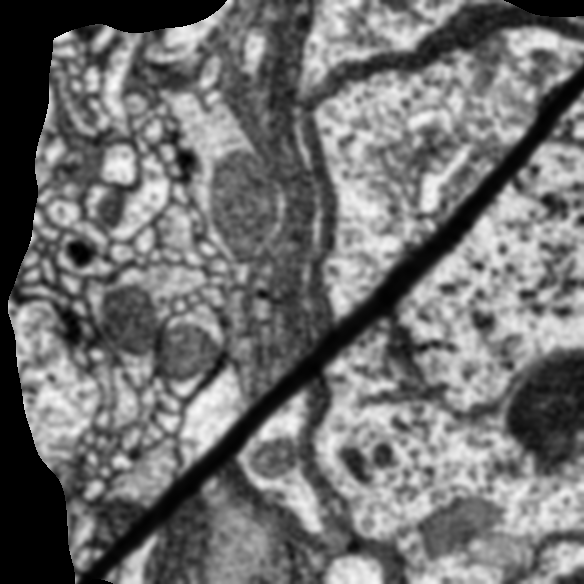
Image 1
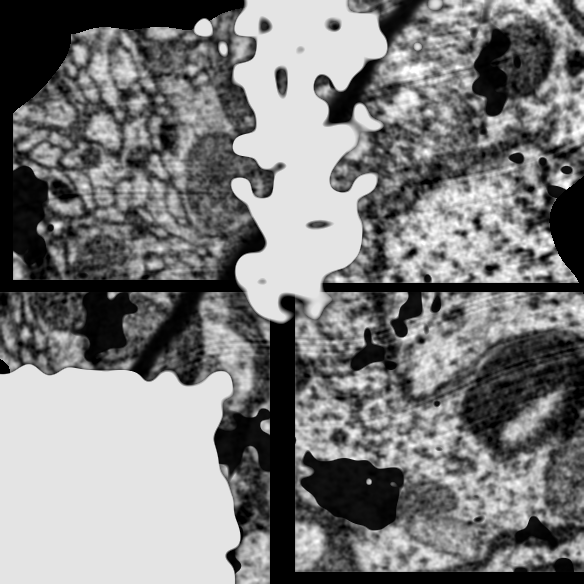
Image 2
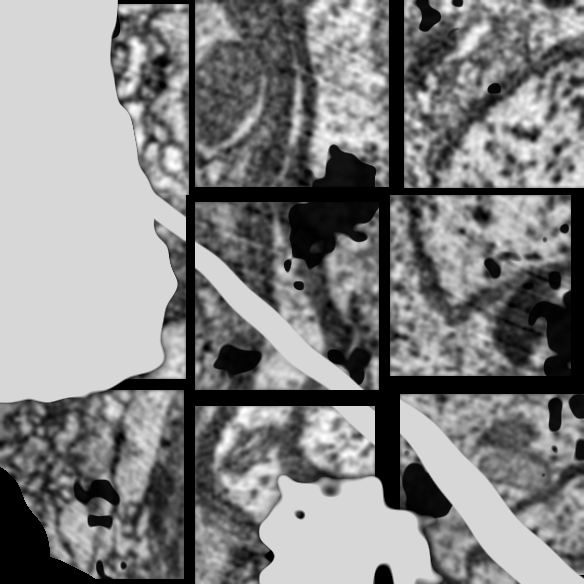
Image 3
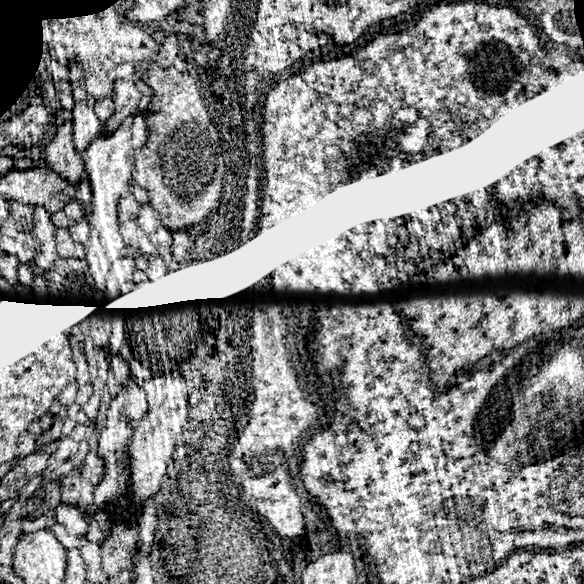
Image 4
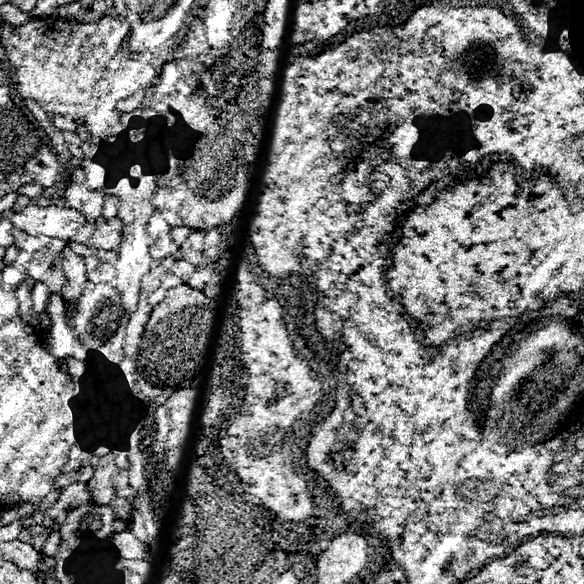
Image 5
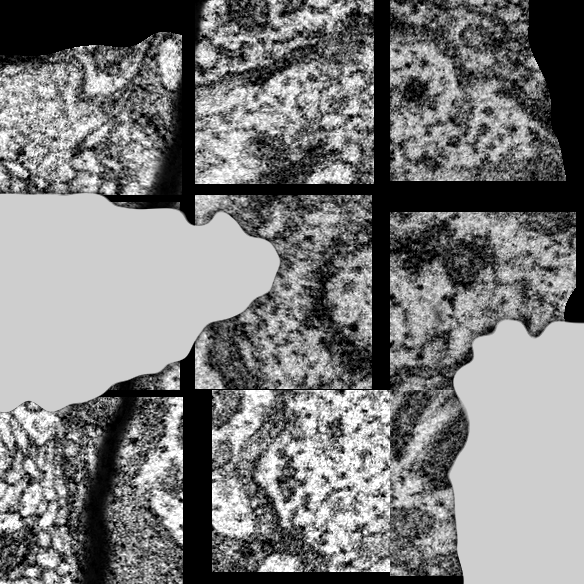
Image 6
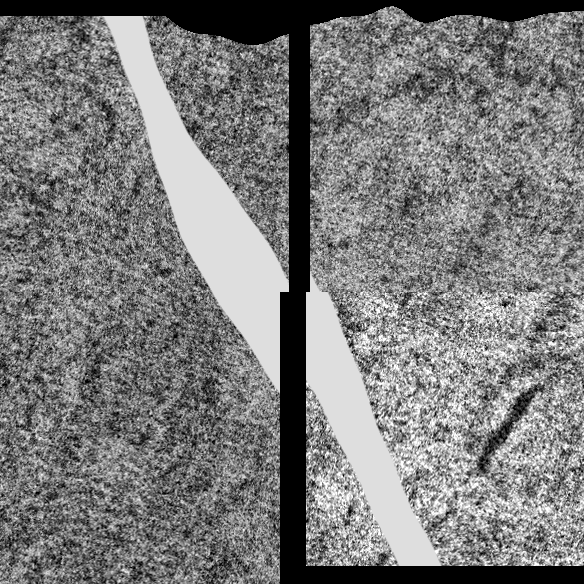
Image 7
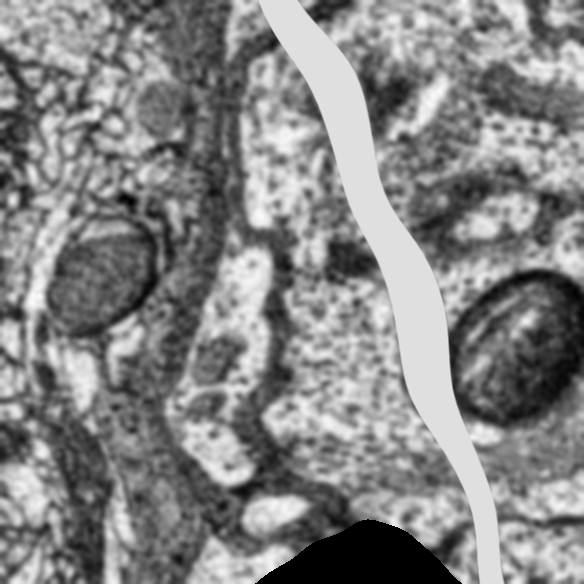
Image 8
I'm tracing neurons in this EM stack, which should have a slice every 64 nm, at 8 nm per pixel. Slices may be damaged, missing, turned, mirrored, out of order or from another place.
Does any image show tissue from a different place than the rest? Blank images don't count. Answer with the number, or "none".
none

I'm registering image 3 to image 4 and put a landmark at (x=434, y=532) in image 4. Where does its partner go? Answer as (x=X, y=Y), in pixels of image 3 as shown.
(x=491, y=457)

